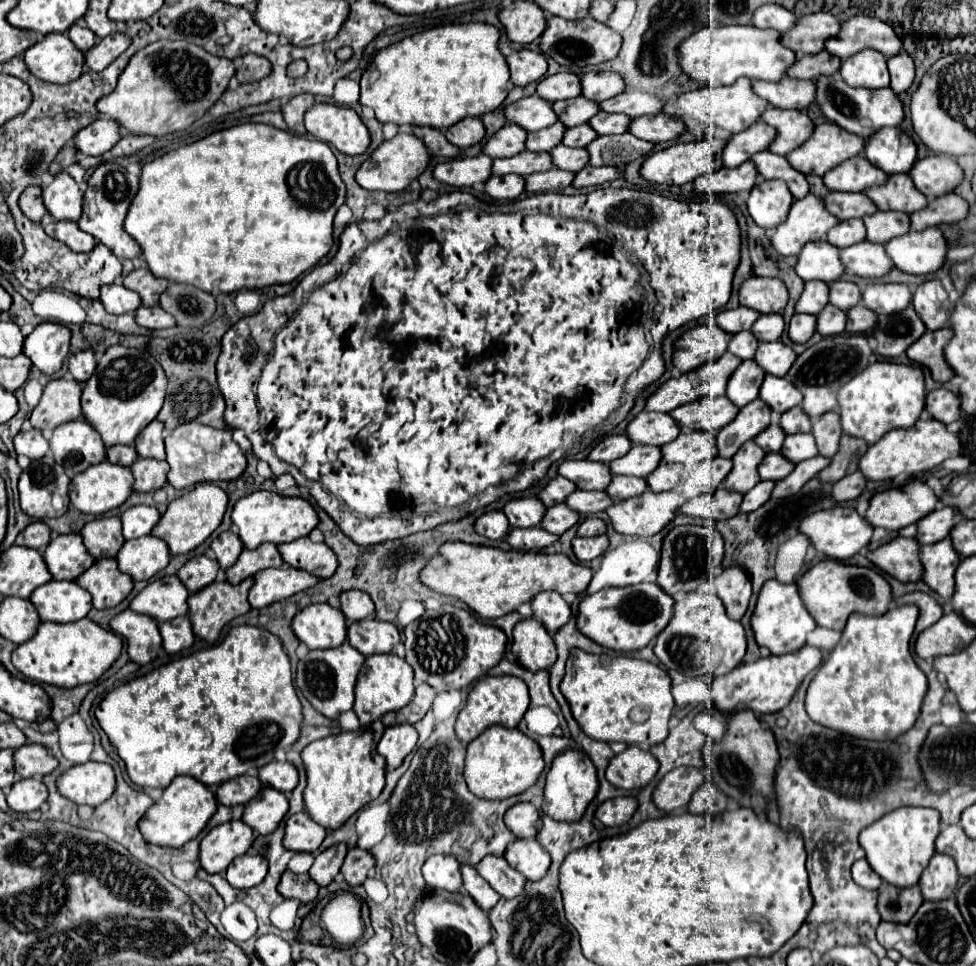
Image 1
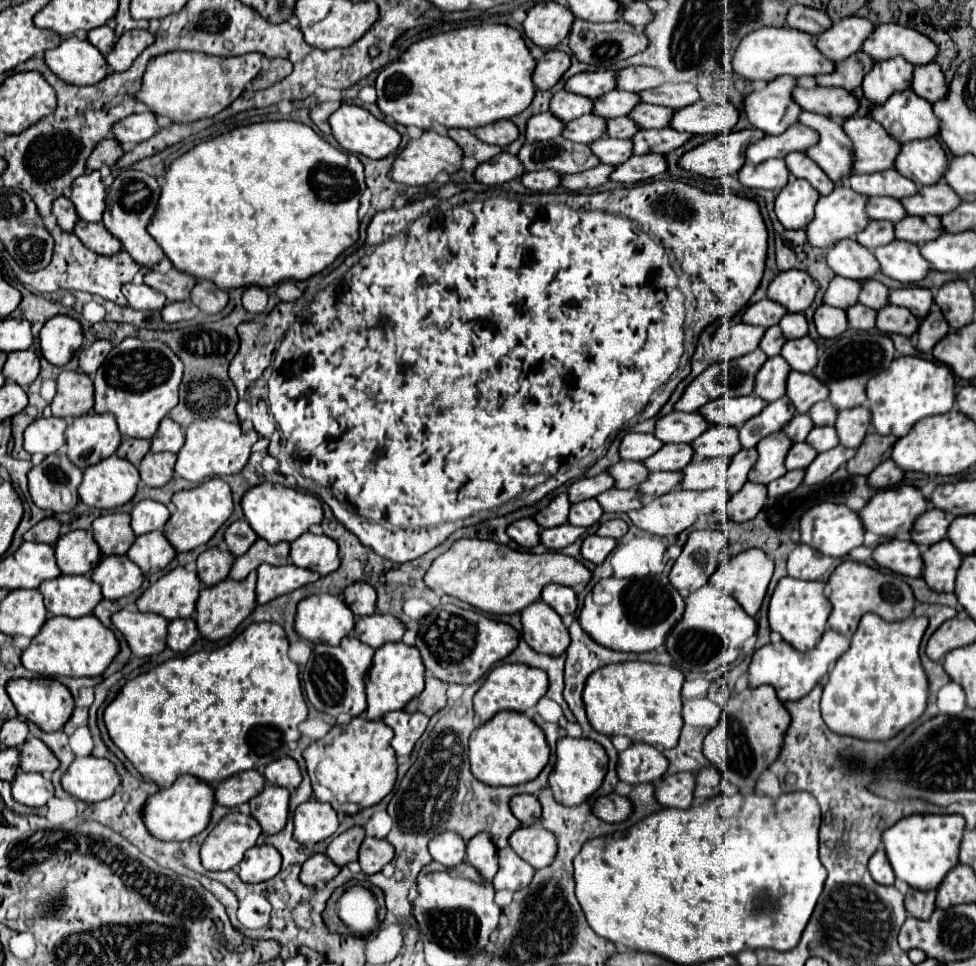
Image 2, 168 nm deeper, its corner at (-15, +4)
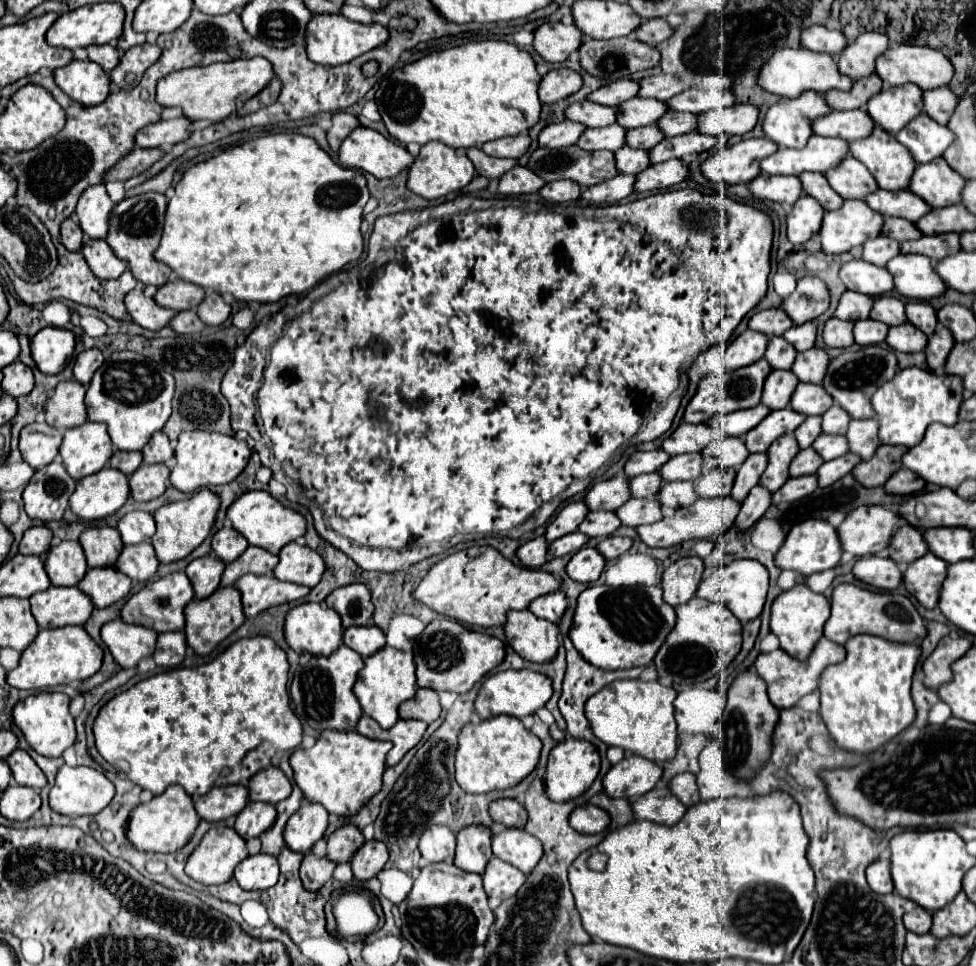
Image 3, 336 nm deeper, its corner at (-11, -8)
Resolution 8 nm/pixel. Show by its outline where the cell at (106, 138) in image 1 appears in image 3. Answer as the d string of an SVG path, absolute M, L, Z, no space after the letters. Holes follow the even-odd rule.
M184 116L174 120L160 120L156 124L148 124L136 132L138 148L168 148L188 138L188 124Z

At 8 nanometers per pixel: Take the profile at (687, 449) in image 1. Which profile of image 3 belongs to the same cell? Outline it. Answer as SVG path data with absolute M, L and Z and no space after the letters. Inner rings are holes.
M732 436L712 440L712 444L708 444L704 448L704 452L700 452L700 454L703 458L702 474L706 474L708 470L720 468L720 478L722 478L722 468L736 468L748 458L744 440L732 438Z

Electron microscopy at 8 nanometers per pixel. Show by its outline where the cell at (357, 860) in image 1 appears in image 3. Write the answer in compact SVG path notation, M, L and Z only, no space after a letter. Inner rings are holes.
M372 840L356 850L356 854L350 860L350 866L358 880L370 880L378 876L378 872L386 866L386 862L388 862L386 844Z

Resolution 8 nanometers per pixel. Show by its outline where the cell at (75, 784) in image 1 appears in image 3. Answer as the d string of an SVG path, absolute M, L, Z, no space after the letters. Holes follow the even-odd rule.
M62 766L50 790L50 808L66 816L96 814L112 802L114 786L98 770L86 766Z

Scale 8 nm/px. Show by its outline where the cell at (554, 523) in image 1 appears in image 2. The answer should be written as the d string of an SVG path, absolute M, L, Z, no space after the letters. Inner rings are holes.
M592 498L592 500L584 500L580 504L572 504L570 508L570 516L568 516L568 522L574 524L574 526L592 526L594 522L598 522L602 518L604 510L602 506Z

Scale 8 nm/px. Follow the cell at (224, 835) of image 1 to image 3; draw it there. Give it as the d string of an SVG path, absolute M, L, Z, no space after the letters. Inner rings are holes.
M212 826L186 862L186 874L200 884L224 884L248 856L246 840L230 826Z

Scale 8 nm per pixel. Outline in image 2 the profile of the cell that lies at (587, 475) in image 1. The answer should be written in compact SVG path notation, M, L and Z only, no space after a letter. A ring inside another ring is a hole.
M620 460L618 464L610 466L608 474L616 480L618 488L626 488L628 490L628 488L640 486L648 478L650 470L644 468L642 462L624 462L624 460Z

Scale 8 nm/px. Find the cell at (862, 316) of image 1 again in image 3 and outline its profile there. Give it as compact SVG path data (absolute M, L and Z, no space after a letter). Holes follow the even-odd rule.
M900 324L900 326L892 326L888 330L886 342L892 350L898 350L898 352L922 352L928 338L916 326Z

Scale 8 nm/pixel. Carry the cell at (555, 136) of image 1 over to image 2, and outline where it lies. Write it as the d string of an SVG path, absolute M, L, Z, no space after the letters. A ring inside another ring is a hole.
M588 114L588 116L580 116L576 120L570 120L564 128L564 138L572 140L572 142L580 142L580 144L590 144L596 142L600 138L606 136L606 124L608 120L596 114Z

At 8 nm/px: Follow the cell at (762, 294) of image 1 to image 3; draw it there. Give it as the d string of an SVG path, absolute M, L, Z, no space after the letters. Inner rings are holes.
M804 276L798 280L794 294L782 300L780 308L790 316L794 324L804 324L826 312L828 304L830 294L826 284L816 276Z

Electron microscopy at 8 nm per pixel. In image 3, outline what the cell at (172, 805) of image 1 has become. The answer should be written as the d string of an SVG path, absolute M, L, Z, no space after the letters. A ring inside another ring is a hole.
M168 786L164 794L154 796L148 804L140 804L126 826L128 840L144 852L176 852L184 848L200 822L198 812L194 810L194 800L180 786Z

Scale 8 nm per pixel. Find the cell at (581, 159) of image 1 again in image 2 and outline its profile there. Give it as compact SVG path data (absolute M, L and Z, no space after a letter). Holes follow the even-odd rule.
M606 136L604 140L596 140L596 144L592 144L592 150L596 152L596 156L600 156L602 162L618 166L632 156L632 140L618 140Z

